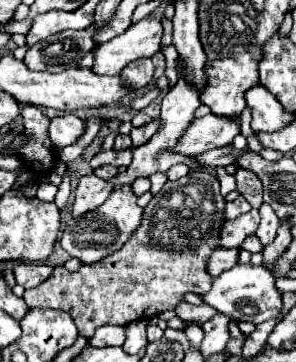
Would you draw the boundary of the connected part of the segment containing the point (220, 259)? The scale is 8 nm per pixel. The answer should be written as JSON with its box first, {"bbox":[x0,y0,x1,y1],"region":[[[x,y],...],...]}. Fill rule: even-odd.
{"bbox":[209,249,237,279],"region":[[[219,249],[209,259],[209,273],[213,275],[213,279],[217,279],[217,275],[221,275],[221,271],[227,271],[229,267],[233,267],[235,261],[237,261],[237,249]]]}

